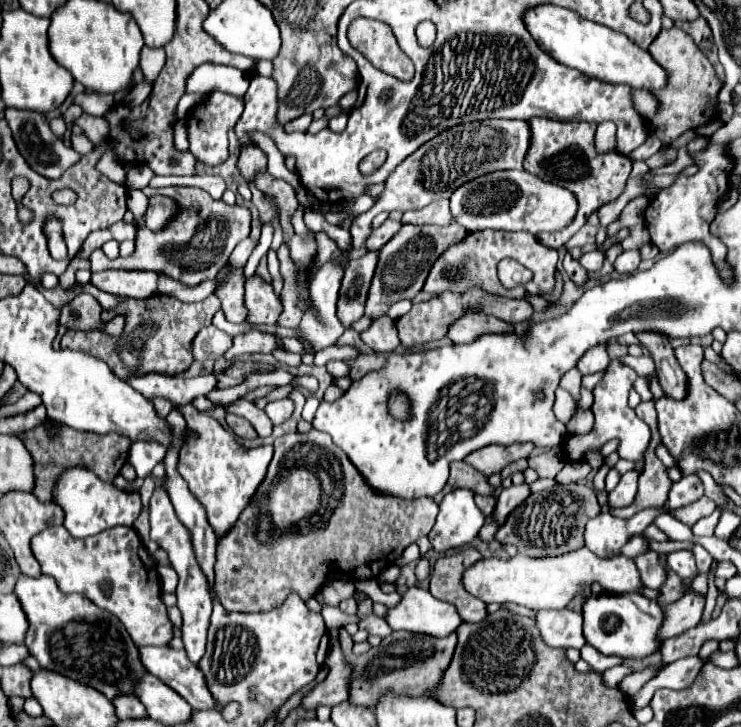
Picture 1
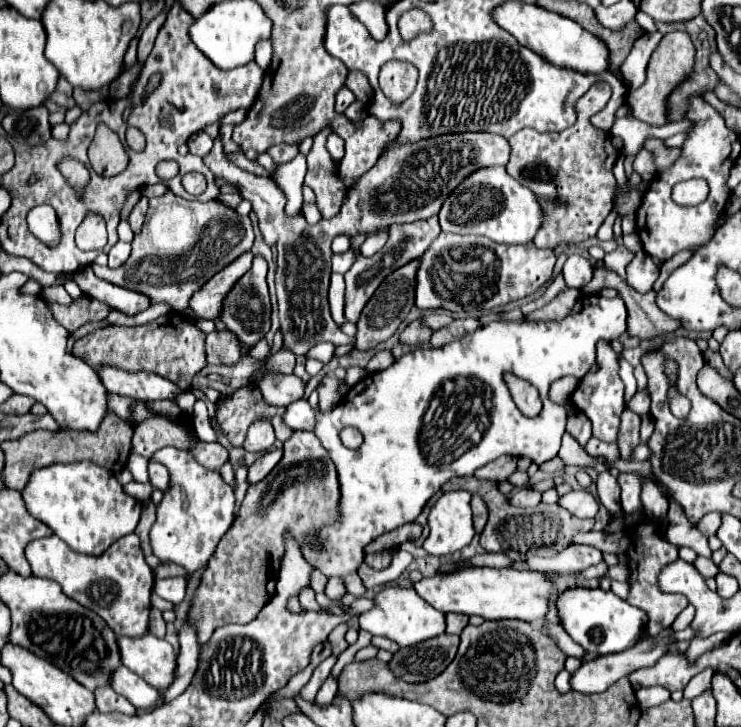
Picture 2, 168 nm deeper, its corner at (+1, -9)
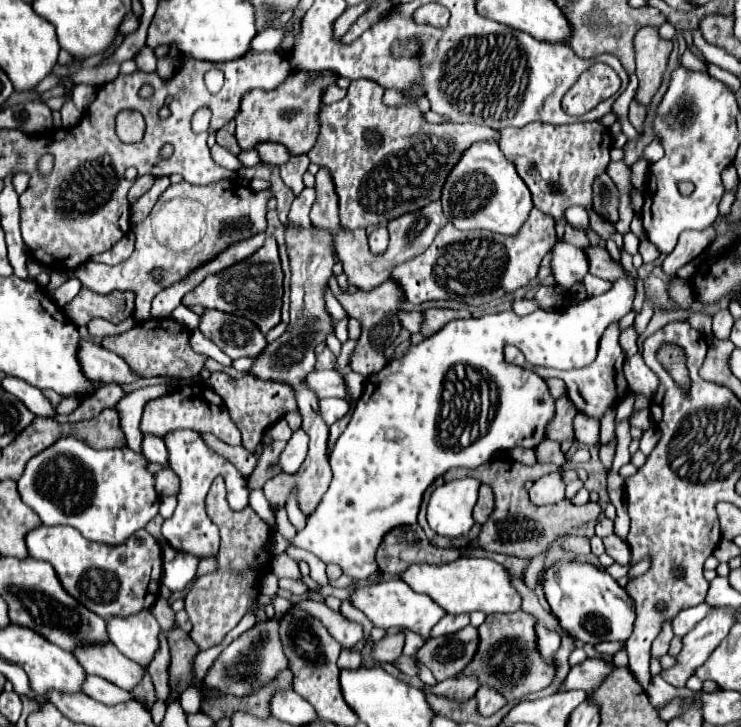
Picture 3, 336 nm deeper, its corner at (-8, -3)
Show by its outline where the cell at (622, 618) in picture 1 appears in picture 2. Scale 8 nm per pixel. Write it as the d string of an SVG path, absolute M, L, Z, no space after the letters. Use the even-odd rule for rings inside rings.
M570 587L558 595L556 609L564 631L578 645L582 645L584 651L600 653L600 655L618 653L632 647L638 641L638 637L642 637L644 621L646 621L646 613L642 609L632 607L612 591L602 591L600 587L596 589Z

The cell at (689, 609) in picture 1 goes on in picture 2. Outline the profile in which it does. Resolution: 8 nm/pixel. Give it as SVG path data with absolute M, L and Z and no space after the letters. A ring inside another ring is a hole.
M664 629L658 637L654 637L654 639L658 639L658 645L654 645L652 639L646 637L646 639L642 639L638 645L634 645L634 647L622 651L622 653L614 653L614 655L606 655L606 657L598 657L598 659L594 659L594 661L582 663L582 665L574 671L574 675L570 677L570 687L572 687L574 691L578 691L578 693L602 693L602 691L606 691L606 689L608 689L610 685L614 685L620 677L630 675L630 673L636 671L638 667L650 667L650 665L654 665L656 659L660 659L660 657L664 655L668 643L672 641L672 639L670 639L670 633L672 633L672 629Z

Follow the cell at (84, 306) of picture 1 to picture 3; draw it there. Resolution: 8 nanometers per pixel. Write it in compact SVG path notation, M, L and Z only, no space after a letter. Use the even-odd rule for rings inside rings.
M129 317L129 319L125 319L125 321L121 321L121 323L109 323L109 321L105 321L105 319L93 319L93 321L89 321L89 325L87 325L87 329L89 329L89 335L91 337L105 337L105 335L115 335L115 333L123 333L123 331L127 331L127 329L131 329L131 325L135 325L137 321L133 319L133 317Z

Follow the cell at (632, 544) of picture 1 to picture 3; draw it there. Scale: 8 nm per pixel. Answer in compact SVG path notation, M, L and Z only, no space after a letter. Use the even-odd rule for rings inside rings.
M611 535L611 537L603 539L603 545L605 545L607 555L611 555L617 563L629 563L631 551L623 539L619 539L617 535Z

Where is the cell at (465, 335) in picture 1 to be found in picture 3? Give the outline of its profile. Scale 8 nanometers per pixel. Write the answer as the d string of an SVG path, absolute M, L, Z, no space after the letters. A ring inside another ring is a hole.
M427 309L421 333L425 337L431 337L439 329L443 329L443 325L447 325L449 321L455 321L455 319L461 319L461 317L471 317L471 313L461 315L461 311L455 311L455 309Z

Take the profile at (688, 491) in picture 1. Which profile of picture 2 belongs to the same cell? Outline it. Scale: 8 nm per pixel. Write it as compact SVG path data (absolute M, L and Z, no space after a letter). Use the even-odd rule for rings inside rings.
M568 547L549 558L530 556L526 563L531 570L574 573L598 563L598 553L600 551L596 551L594 547Z

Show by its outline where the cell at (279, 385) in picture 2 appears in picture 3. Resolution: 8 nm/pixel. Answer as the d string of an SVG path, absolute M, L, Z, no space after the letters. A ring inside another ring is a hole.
M313 371L305 377L305 385L319 397L343 397L347 399L343 375L333 371Z

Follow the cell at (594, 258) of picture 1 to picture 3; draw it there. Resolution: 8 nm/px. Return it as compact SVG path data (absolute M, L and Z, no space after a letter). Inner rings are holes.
M559 241L553 249L551 269L553 269L555 281L563 289L569 289L573 283L583 281L583 277L589 273L589 259L585 249Z

